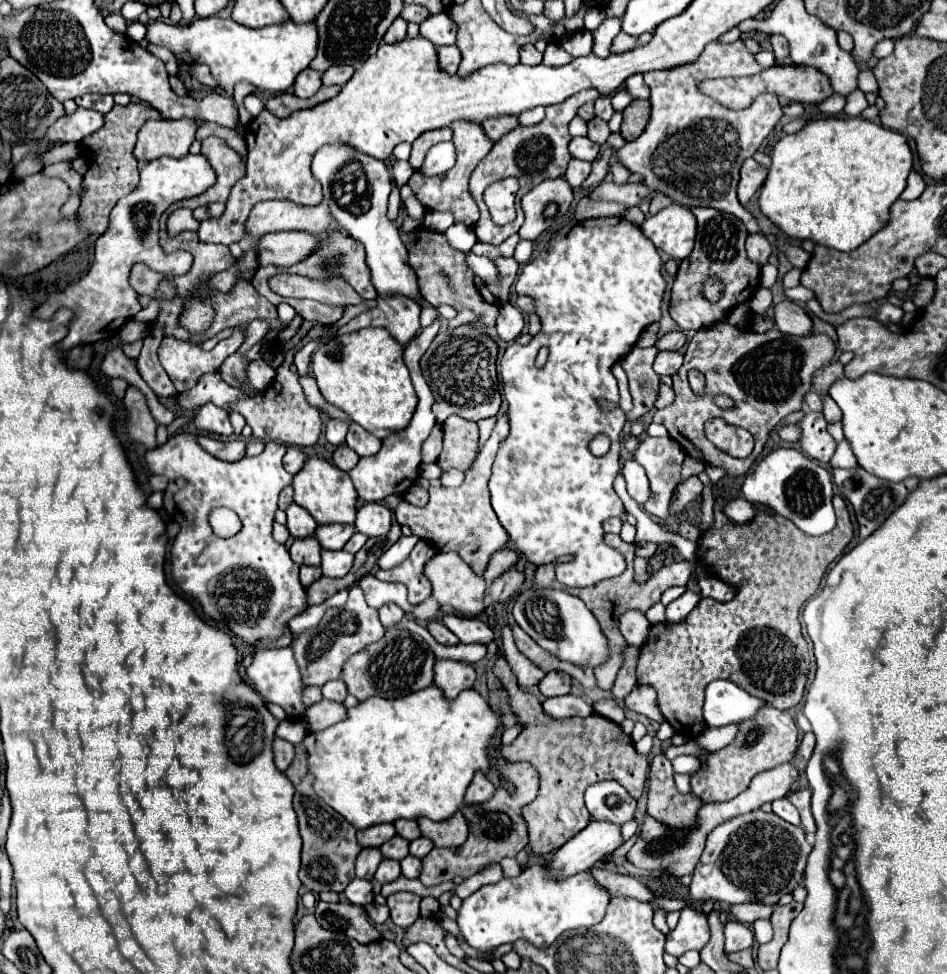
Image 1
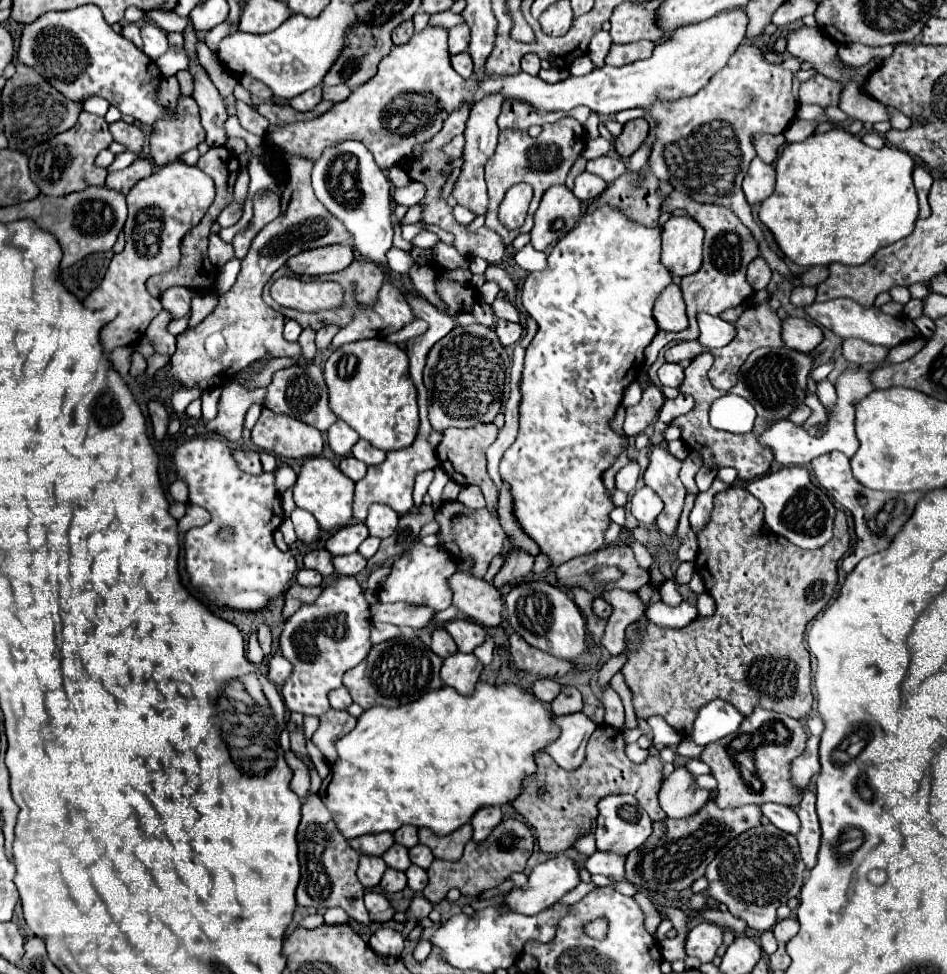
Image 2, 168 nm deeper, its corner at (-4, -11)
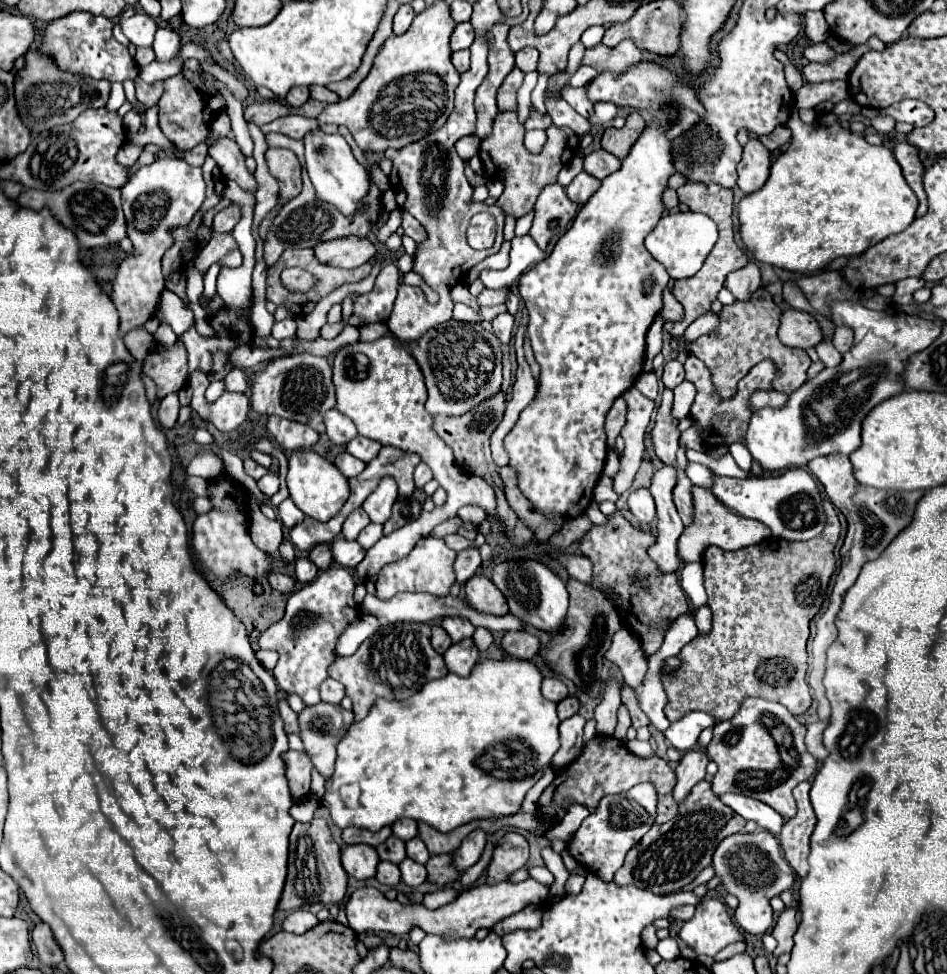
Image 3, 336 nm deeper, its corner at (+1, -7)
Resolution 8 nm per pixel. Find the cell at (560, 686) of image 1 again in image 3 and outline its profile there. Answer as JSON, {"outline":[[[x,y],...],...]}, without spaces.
{"outline":[[[566,697],[564,701],[558,703],[558,717],[562,721],[576,715],[576,713],[578,713],[578,699],[576,697]]]}

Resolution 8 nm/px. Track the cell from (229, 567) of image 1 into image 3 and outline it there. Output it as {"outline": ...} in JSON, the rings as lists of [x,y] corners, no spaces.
{"outline":[[[220,475],[210,481],[208,497],[214,503],[214,511],[200,515],[196,519],[194,535],[192,535],[194,553],[200,561],[200,565],[206,569],[212,569],[218,577],[230,577],[234,573],[248,575],[256,581],[266,577],[274,569],[274,565],[268,559],[268,555],[252,543],[248,529],[242,527],[242,519],[246,517],[244,491],[234,483],[234,479],[230,479],[228,475]]]}

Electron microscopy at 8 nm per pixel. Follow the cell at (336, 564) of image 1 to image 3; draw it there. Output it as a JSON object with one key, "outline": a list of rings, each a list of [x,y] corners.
{"outline":[[[338,537],[332,543],[332,555],[334,555],[334,561],[340,563],[342,567],[356,569],[356,565],[364,559],[366,551],[360,547],[358,541],[348,541],[344,537]]]}

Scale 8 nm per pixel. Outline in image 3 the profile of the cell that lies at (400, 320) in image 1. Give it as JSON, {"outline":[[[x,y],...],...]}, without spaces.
{"outline":[[[384,265],[376,277],[374,289],[366,295],[360,295],[354,303],[354,315],[362,317],[366,323],[376,323],[390,317],[394,307],[396,291],[400,285],[400,271],[396,265]]]}

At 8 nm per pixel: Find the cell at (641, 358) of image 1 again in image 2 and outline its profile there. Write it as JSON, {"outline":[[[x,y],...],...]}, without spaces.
{"outline":[[[641,371],[637,379],[639,379],[639,381],[645,381],[647,387],[643,389],[643,397],[641,397],[639,405],[627,409],[625,423],[623,423],[623,431],[625,431],[629,437],[635,437],[635,435],[643,433],[645,427],[657,417],[659,409],[661,409],[663,403],[665,403],[663,391],[653,383],[653,379],[651,379],[645,371]]]}

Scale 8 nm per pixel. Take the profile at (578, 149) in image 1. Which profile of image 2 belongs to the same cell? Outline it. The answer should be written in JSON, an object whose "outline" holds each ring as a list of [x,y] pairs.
{"outline":[[[605,155],[605,157],[597,157],[597,159],[589,159],[587,161],[587,171],[601,177],[607,183],[611,183],[619,175],[625,173],[625,163],[621,159],[613,159],[613,157]]]}

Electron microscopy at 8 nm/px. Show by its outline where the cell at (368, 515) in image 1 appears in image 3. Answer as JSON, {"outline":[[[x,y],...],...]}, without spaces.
{"outline":[[[384,477],[374,493],[364,501],[362,509],[368,513],[372,523],[386,523],[390,517],[390,509],[398,499],[398,485],[394,477]]]}

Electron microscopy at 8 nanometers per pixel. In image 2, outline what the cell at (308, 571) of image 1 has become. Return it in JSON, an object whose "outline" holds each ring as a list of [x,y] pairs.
{"outline":[[[301,569],[295,577],[295,581],[303,587],[319,587],[323,583],[323,577],[317,573],[317,571],[311,571],[311,569]]]}

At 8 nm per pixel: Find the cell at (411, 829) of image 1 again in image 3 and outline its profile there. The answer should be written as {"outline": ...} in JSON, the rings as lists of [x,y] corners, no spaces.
{"outline":[[[398,819],[394,825],[392,825],[392,833],[402,839],[402,841],[410,841],[412,837],[416,837],[418,833],[418,825],[414,819]]]}

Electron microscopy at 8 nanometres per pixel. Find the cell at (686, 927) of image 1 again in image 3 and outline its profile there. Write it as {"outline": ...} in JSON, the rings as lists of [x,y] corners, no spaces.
{"outline":[[[708,897],[696,905],[696,913],[680,929],[680,939],[698,955],[714,957],[726,945],[746,941],[740,927],[732,921],[728,905],[722,899]]]}

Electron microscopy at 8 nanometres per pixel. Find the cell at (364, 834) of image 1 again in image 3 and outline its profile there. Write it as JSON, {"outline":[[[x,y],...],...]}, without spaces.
{"outline":[[[348,827],[348,829],[344,829],[342,839],[344,839],[344,843],[348,843],[348,845],[354,845],[354,843],[366,843],[366,845],[378,847],[378,845],[384,843],[390,835],[392,835],[392,827],[382,827],[378,833],[364,831],[364,829],[358,829],[358,827]]]}

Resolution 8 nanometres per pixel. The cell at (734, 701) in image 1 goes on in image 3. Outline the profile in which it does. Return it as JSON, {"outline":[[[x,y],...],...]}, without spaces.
{"outline":[[[694,711],[686,717],[682,717],[680,721],[670,723],[670,727],[664,731],[666,741],[678,749],[678,751],[690,751],[698,745],[698,735],[702,729],[712,727],[714,719],[704,713],[704,711]]]}

